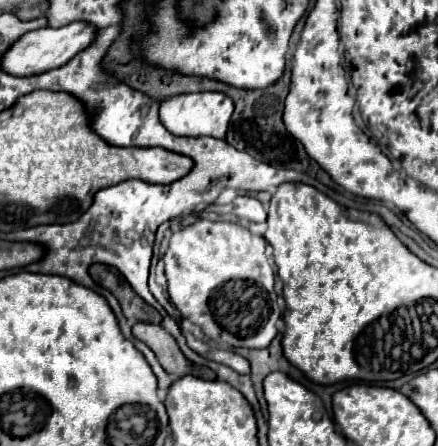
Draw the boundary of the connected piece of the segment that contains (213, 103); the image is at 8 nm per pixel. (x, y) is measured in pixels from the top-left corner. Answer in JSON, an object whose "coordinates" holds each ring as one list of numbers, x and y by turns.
{"coordinates":[[190,92,162,98,160,120,176,136,214,136,224,138,234,112,232,100,222,92]]}

